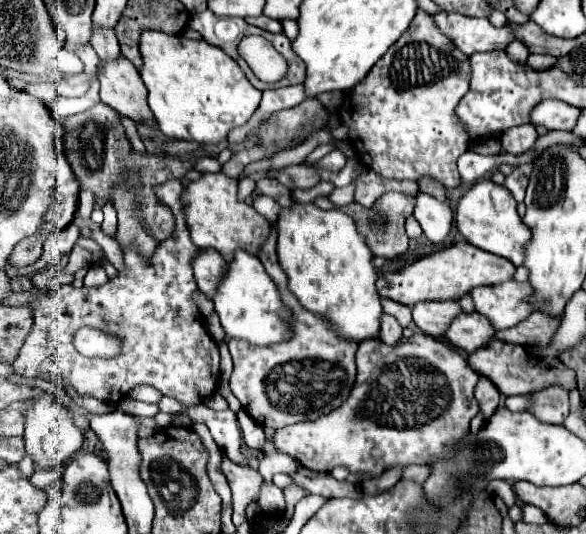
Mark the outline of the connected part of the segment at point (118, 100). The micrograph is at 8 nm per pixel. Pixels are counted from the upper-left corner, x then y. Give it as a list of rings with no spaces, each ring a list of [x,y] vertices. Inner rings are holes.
[[[118,55],[110,61],[100,61],[98,65],[100,79],[100,99],[118,113],[130,119],[140,119],[142,123],[156,127],[154,117],[150,115],[146,103],[146,87],[140,79],[136,67],[124,55]]]

